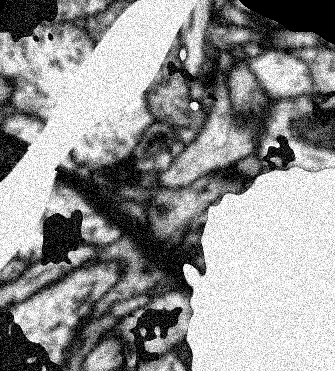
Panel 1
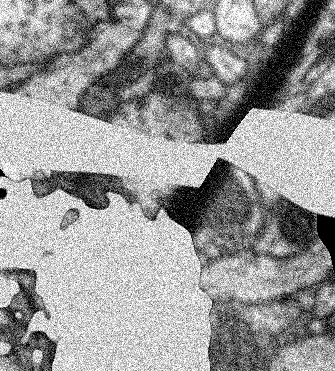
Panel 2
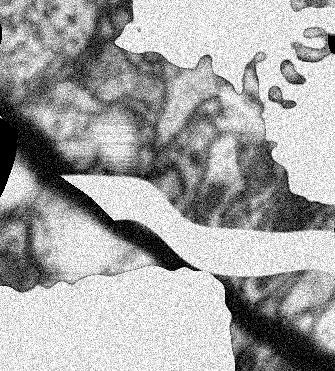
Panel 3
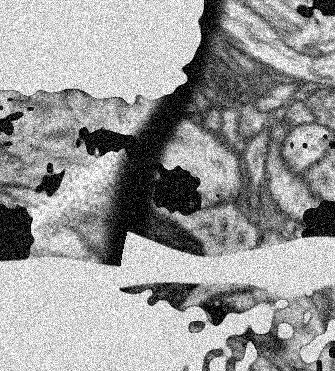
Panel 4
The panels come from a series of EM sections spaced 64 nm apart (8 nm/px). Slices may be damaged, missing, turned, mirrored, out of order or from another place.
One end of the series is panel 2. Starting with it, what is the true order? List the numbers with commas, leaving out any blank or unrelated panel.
2, 4, 3, 1

